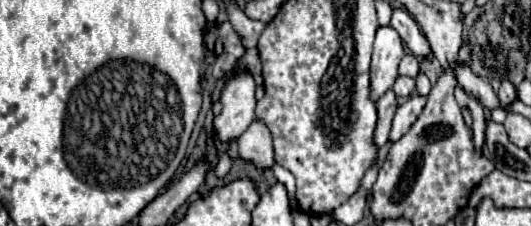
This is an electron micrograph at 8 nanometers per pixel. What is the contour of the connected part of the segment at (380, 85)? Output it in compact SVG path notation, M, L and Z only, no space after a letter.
M387 25L377 29L375 37L375 49L373 49L373 61L371 61L371 97L377 101L387 89L393 87L397 79L397 67L403 51L403 41L399 33Z

